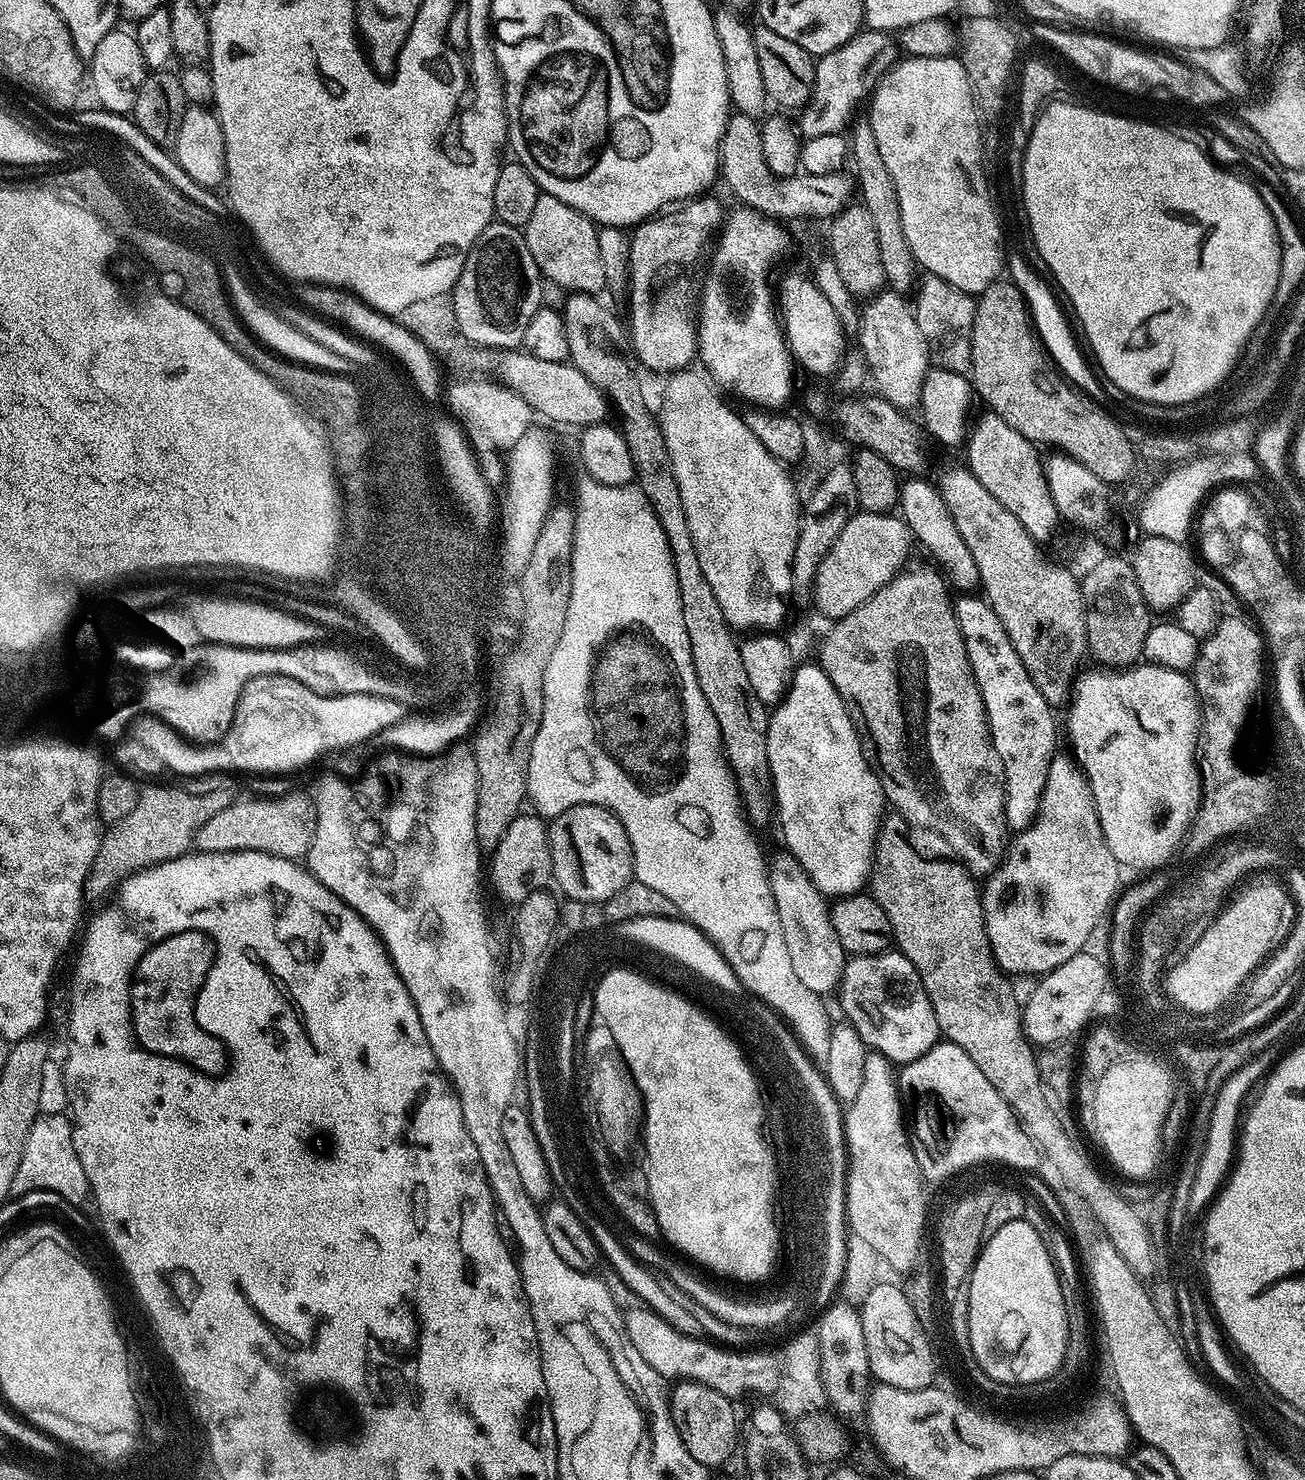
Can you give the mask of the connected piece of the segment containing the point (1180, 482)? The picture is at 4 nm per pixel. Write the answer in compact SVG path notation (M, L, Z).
M1188 461L1187 464L1179 464L1165 472L1168 473L1145 494L1144 501L1140 504L1141 533L1158 538L1170 538L1170 542L1182 544L1189 539L1188 531L1191 528L1193 531L1198 509L1205 503L1209 493L1221 483L1219 480L1225 479L1226 473L1221 463L1196 464L1192 461Z

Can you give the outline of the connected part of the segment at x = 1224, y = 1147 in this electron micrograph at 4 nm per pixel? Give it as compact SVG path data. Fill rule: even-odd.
M1272 1048L1262 1050L1262 1054L1258 1054L1250 1062L1246 1062L1246 1066L1242 1066L1239 1070L1233 1074L1232 1078L1227 1081L1225 1086L1227 1087L1227 1095L1221 1097L1221 1109L1213 1110L1216 1114L1214 1126L1211 1130L1212 1140L1207 1139L1202 1149L1201 1158L1199 1160L1199 1168L1196 1170L1196 1176L1194 1183L1191 1186L1191 1201L1198 1204L1204 1195L1207 1198L1212 1198L1217 1195L1221 1184L1225 1181L1225 1178L1231 1171L1235 1156L1236 1156L1236 1140L1228 1140L1228 1132L1231 1132L1234 1136L1238 1132L1238 1117L1241 1115L1240 1103L1244 1100L1244 1095L1252 1088L1252 1083L1263 1081L1265 1077L1271 1073L1274 1067L1274 1054Z

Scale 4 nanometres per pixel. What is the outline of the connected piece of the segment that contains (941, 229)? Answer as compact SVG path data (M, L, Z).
M955 55L939 56L938 58L908 56L901 59L880 79L880 83L877 84L875 92L870 97L871 104L872 109L866 113L866 119L874 130L874 139L878 141L878 151L882 154L882 162L886 162L886 170L890 170L890 178L894 178L894 186L898 190L898 206L902 210L902 230L906 234L906 242L910 242L910 250L914 254L917 265L927 275L942 278L946 282L950 282L950 286L958 286L958 290L963 292L973 294L985 292L991 284L996 283L1005 267L1006 249L1004 250L1000 245L1000 220L996 217L996 208L992 205L994 196L988 187L985 176L986 152L982 147L982 136L980 140L982 120L976 111L976 100L972 96L970 78L966 74L964 64Z

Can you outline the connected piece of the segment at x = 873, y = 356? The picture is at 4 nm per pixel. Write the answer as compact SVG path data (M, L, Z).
M891 290L871 297L869 305L862 310L858 341L878 395L898 409L916 410L920 407L930 361L926 338L922 338L913 305L904 300L907 299L901 293Z

